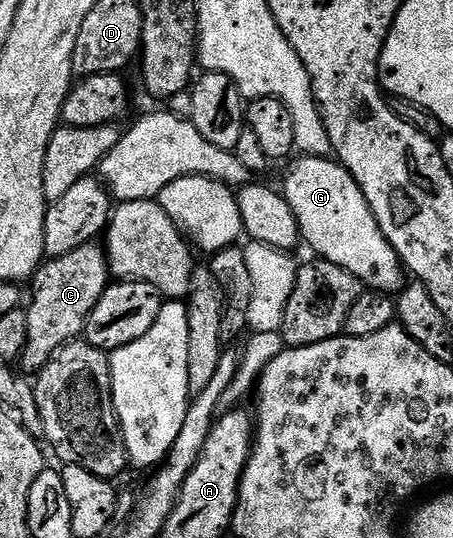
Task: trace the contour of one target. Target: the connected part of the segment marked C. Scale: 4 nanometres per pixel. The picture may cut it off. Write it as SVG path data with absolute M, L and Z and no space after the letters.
M90 243L62 257L46 260L31 278L33 298L30 301L28 298L25 309L27 343L19 358L20 368L26 374L36 374L62 345L78 340L85 332L85 320L95 311L95 303L99 303L110 284L109 259L100 244Z

